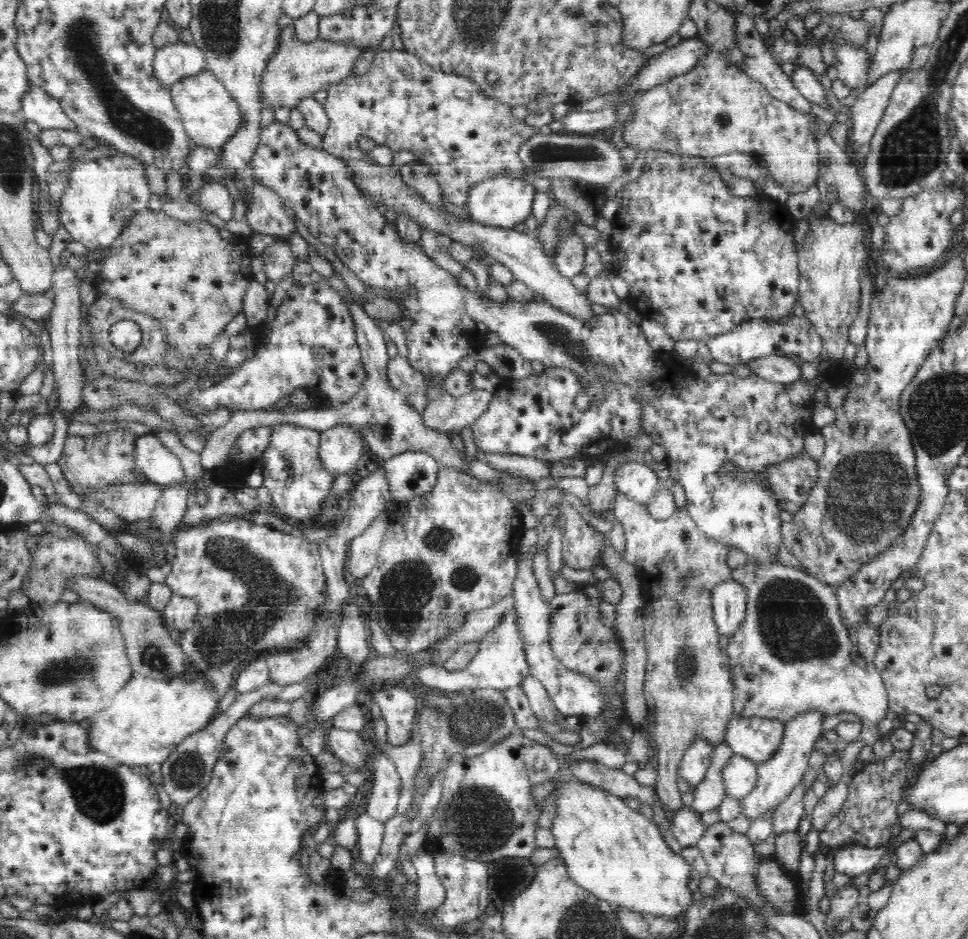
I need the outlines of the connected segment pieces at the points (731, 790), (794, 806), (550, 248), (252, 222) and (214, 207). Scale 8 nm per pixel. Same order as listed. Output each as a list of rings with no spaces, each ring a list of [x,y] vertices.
[[[732,755],[722,767],[726,797],[743,799],[757,783],[757,764],[740,755]]]
[[[808,767],[793,791],[774,808],[772,814],[774,835],[786,831],[797,831],[800,818],[804,814],[804,796],[808,790],[811,790],[812,784],[816,782],[816,776],[818,776],[818,772]]]
[[[552,202],[544,222],[538,225],[538,233],[535,235],[542,241],[546,255],[553,258],[556,245],[568,233],[575,233],[575,224],[582,223],[579,218],[576,212],[566,208],[566,204],[560,205],[558,202]]]
[[[260,182],[252,188],[252,204],[247,206],[246,218],[254,234],[287,237],[296,230],[292,214],[277,192]]]
[[[212,182],[202,184],[202,188],[190,200],[199,206],[208,209],[222,220],[232,220],[234,218],[234,198],[230,196],[224,185]]]

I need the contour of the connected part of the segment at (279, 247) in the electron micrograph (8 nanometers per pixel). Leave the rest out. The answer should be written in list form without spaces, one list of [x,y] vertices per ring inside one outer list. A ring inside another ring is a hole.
[[[280,240],[273,241],[261,254],[263,269],[272,283],[277,284],[294,270],[295,258],[291,246]]]

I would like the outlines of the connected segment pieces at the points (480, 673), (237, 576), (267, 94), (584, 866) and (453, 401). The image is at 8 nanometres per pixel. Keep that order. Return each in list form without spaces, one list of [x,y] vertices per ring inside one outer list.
[[[513,609],[507,610],[502,620],[486,633],[486,636],[478,642],[478,652],[471,658],[471,661],[464,667],[464,670],[450,672],[443,666],[436,665],[414,665],[412,676],[417,678],[424,689],[437,689],[448,694],[456,691],[474,688],[493,688],[493,690],[505,690],[508,687],[516,687],[529,676],[529,666],[524,650],[524,643],[520,638],[516,626],[517,614]]]
[[[247,515],[221,517],[196,526],[179,527],[173,533],[176,555],[167,572],[165,583],[173,594],[192,597],[199,604],[194,624],[180,633],[177,642],[193,660],[194,668],[206,674],[220,699],[232,685],[232,674],[243,660],[260,656],[262,650],[301,646],[308,641],[315,619],[315,610],[324,602],[325,574],[319,546],[300,536],[282,534],[259,526]]]
[[[292,26],[280,29],[278,42],[278,52],[267,63],[260,83],[261,105],[264,107],[269,104],[274,110],[282,106],[297,108],[302,98],[313,96],[319,90],[328,90],[331,84],[349,77],[356,60],[362,56],[362,52],[366,52],[353,44],[320,38],[305,43],[297,39]]]
[[[558,782],[557,811],[550,831],[569,878],[599,900],[644,915],[681,920],[694,895],[688,887],[693,865],[675,854],[654,821],[626,805],[624,798],[586,782]]]
[[[473,390],[470,394],[455,398],[450,394],[442,394],[436,399],[430,400],[428,406],[424,408],[422,421],[428,429],[450,434],[451,432],[460,433],[463,428],[472,427],[482,413],[488,410],[488,404],[492,402],[493,393],[488,390]]]

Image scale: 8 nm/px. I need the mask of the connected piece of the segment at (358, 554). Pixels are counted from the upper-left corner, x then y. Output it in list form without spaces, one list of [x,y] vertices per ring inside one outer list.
[[[387,512],[380,513],[362,534],[351,541],[347,552],[348,570],[363,579],[377,563],[378,553],[387,532]]]

